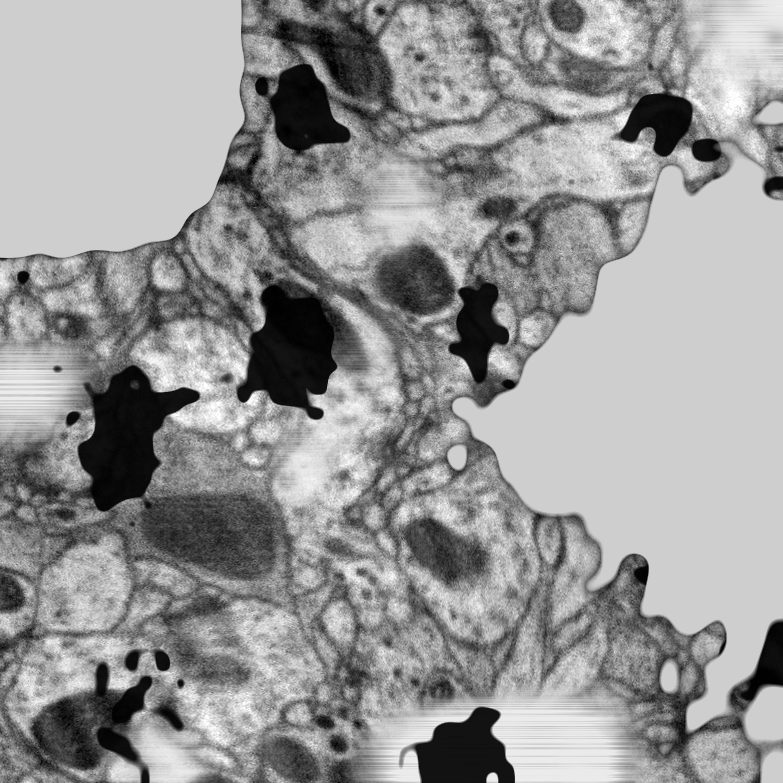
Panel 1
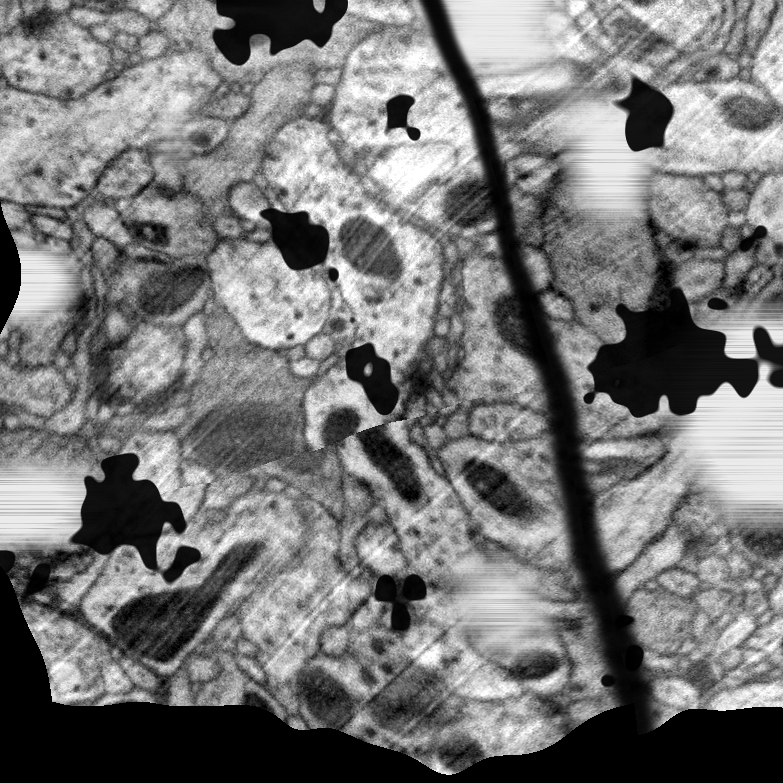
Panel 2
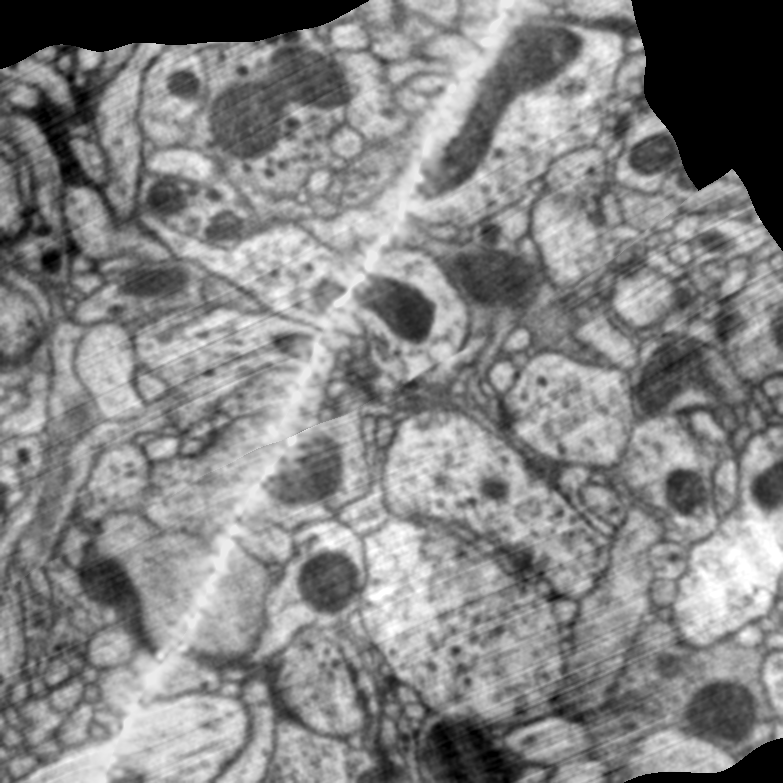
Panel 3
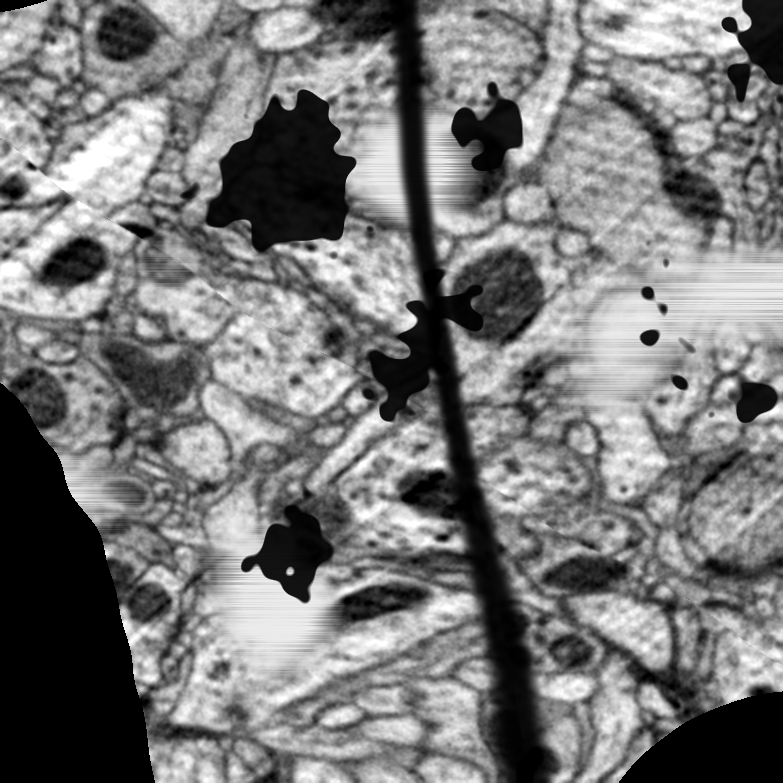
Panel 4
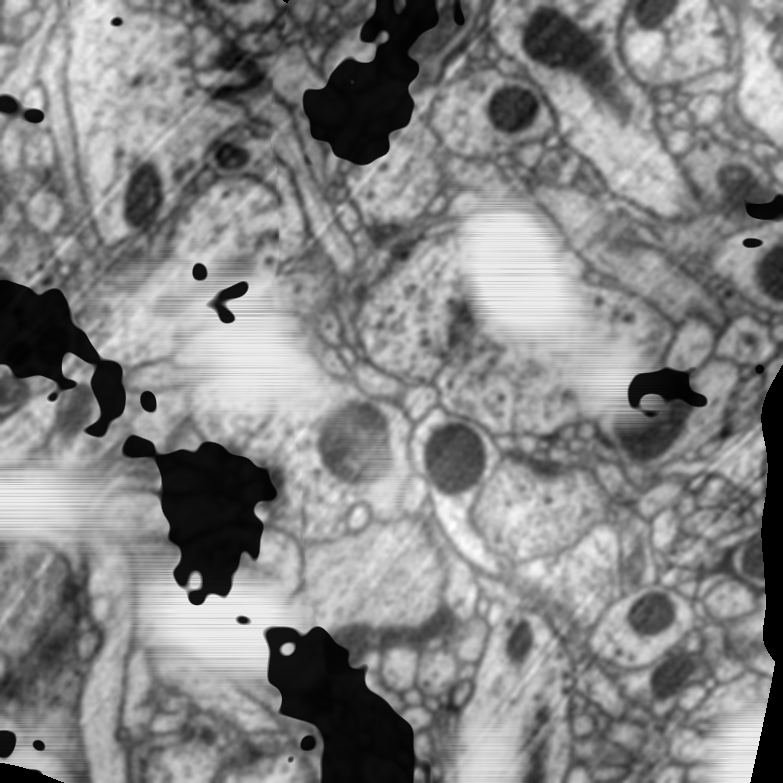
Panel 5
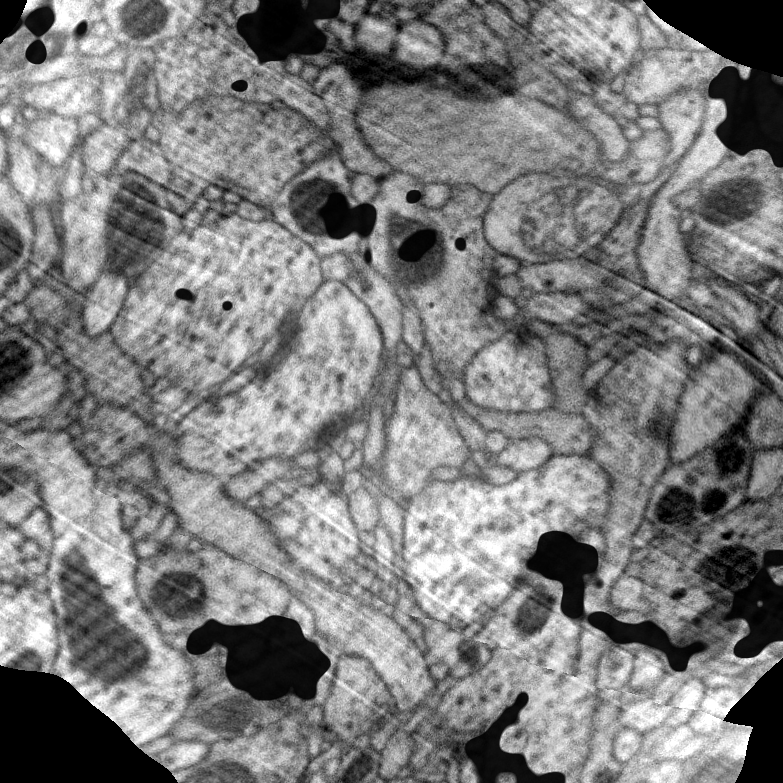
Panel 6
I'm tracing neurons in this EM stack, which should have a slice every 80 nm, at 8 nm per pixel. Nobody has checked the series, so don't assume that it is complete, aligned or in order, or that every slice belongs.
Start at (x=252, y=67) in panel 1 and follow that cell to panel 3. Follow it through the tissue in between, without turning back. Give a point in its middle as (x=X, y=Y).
(x=553, y=739)

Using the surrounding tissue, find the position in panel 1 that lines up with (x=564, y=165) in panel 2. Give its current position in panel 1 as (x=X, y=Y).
(x=542, y=218)

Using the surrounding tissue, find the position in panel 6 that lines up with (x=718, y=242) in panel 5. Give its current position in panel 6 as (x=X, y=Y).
(x=36, y=412)

